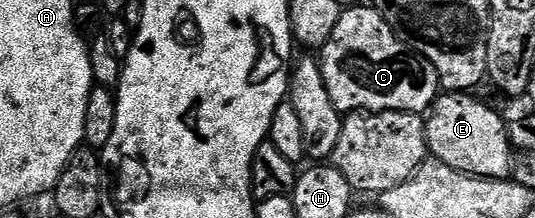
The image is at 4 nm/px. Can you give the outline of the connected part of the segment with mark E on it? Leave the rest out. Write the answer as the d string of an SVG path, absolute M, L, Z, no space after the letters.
M454 92L441 95L432 105L424 125L429 153L467 176L507 180L512 175L514 159L514 149L508 141L508 124L490 105L474 97L472 94Z

